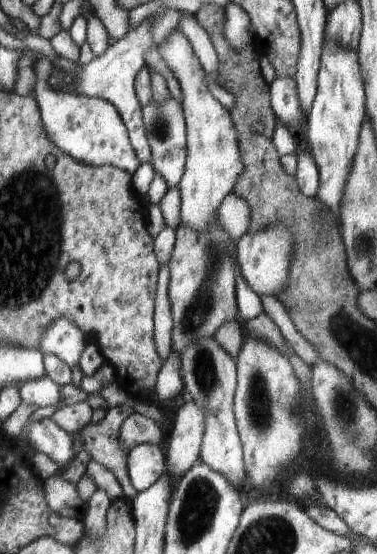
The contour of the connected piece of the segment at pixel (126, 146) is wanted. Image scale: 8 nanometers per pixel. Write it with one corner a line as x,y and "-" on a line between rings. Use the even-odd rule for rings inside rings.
39,59
33,68
37,70
33,98
38,103
42,126
49,141
75,162
93,167
112,165
133,175
140,162
130,144
125,124
115,108
99,98
87,99
49,88
47,78
53,72
49,59

